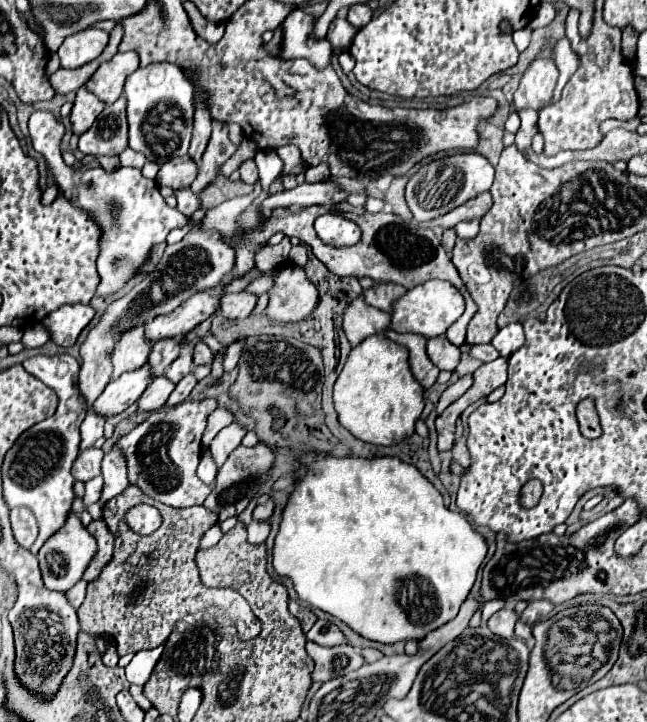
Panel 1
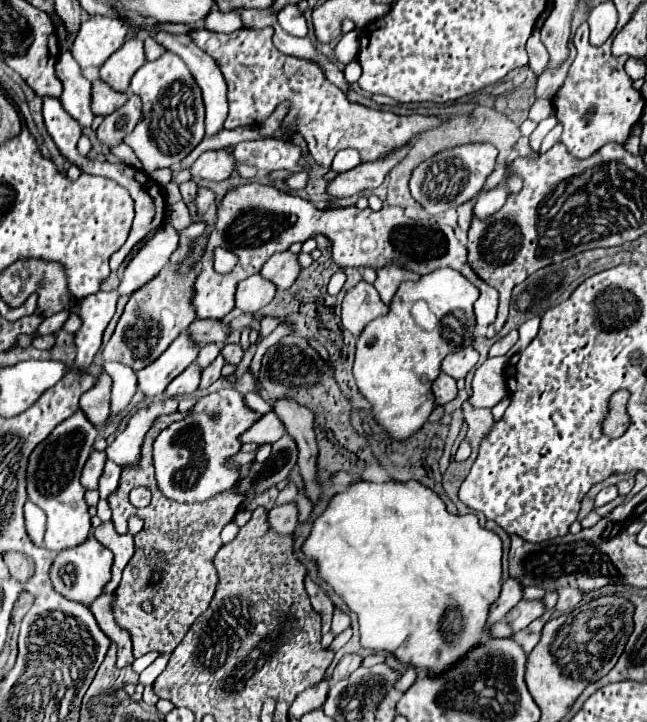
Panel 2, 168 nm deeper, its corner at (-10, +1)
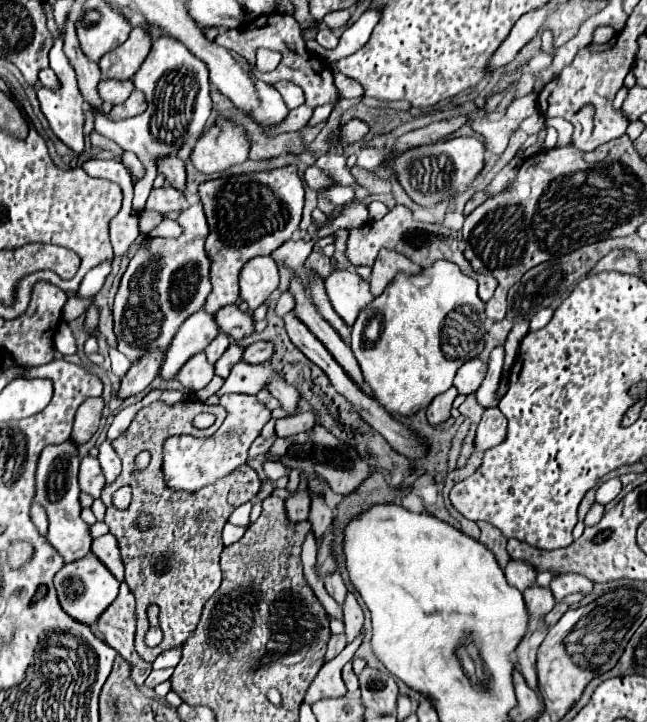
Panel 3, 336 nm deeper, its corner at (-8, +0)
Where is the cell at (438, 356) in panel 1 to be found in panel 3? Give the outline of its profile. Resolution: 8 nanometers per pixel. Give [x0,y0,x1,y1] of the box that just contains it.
[454,359,486,395]

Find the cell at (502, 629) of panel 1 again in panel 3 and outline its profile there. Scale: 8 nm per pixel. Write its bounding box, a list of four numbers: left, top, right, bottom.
[524,585,554,619]

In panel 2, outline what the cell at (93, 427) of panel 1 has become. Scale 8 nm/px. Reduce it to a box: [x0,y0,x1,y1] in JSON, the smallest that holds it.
[104,362,136,414]

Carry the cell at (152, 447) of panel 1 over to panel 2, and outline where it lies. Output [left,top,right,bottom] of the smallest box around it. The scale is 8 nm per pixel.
[154,388,262,502]

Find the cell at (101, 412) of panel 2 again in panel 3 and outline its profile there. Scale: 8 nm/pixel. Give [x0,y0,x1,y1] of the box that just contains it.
[72,397,104,443]

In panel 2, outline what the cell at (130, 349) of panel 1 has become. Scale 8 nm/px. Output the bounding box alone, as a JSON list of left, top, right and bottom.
[102,188,216,370]

